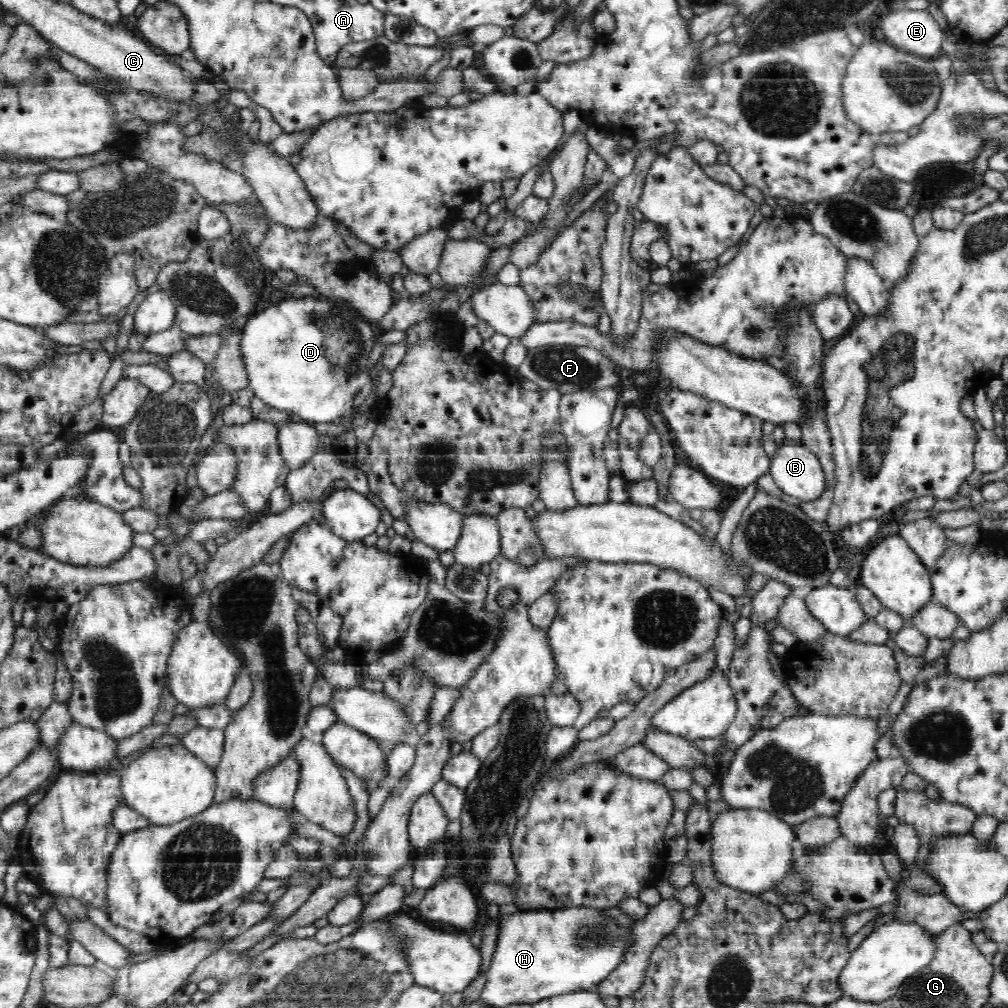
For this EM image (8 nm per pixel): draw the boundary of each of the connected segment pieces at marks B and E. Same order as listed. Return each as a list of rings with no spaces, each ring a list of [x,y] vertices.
[[[784,443],[777,448],[769,474],[786,494],[800,500],[816,500],[824,494],[824,466],[804,444]]]
[[[898,7],[881,20],[886,42],[920,56],[936,57],[942,54],[944,31],[928,10],[908,10]]]

